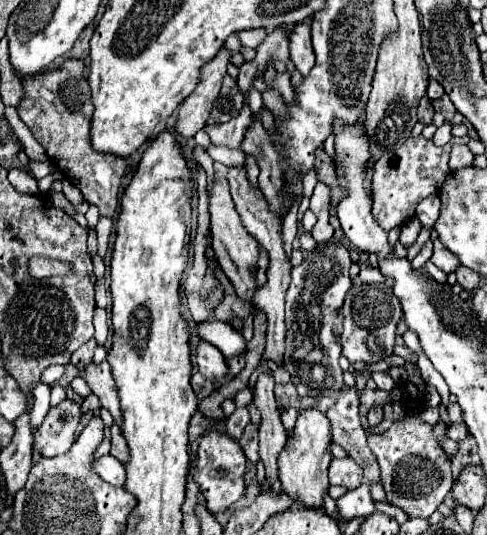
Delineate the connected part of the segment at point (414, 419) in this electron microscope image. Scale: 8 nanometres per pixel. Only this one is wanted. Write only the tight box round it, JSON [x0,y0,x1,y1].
[369,383,453,519]

